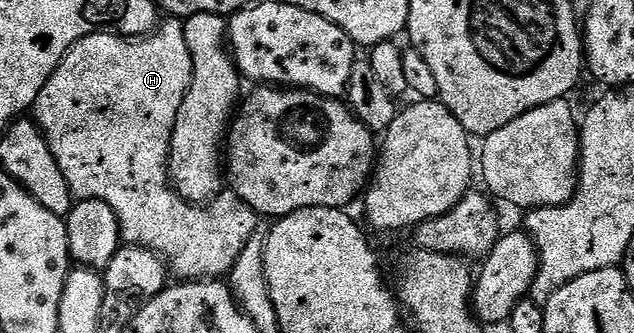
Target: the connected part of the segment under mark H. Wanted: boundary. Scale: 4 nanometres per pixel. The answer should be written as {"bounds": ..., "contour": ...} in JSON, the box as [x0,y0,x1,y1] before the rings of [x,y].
{"bounds":[32,18,260,282],"contour":[[[170,18],[159,23],[157,29],[145,38],[127,38],[116,36],[113,32],[94,32],[91,36],[84,37],[80,42],[68,50],[66,57],[60,62],[60,66],[48,78],[44,90],[36,98],[32,109],[33,119],[36,121],[41,133],[45,136],[48,146],[52,150],[52,158],[56,158],[56,166],[60,166],[60,174],[70,187],[70,193],[78,200],[99,200],[108,202],[112,210],[116,210],[116,218],[120,222],[122,239],[127,245],[135,248],[147,248],[158,253],[166,261],[169,271],[178,275],[177,279],[182,282],[195,280],[217,280],[233,272],[238,259],[247,251],[250,239],[258,228],[260,217],[257,212],[250,209],[237,194],[219,194],[205,206],[189,204],[182,195],[174,189],[170,179],[170,143],[176,126],[176,114],[180,114],[180,106],[190,89],[190,83],[194,77],[192,70],[192,54],[188,54],[188,42],[184,42],[184,24],[181,19]]]}

